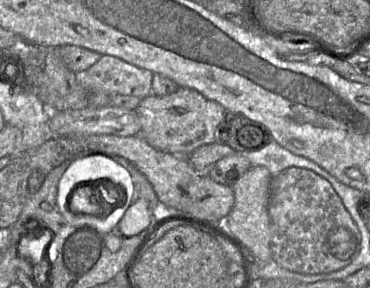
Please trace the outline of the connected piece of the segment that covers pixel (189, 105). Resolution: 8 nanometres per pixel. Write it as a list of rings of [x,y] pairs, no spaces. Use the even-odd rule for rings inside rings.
[[[186,87],[166,96],[150,94],[135,109],[141,122],[140,135],[154,148],[187,158],[200,146],[215,142],[216,129],[225,115],[225,108],[218,102]]]

